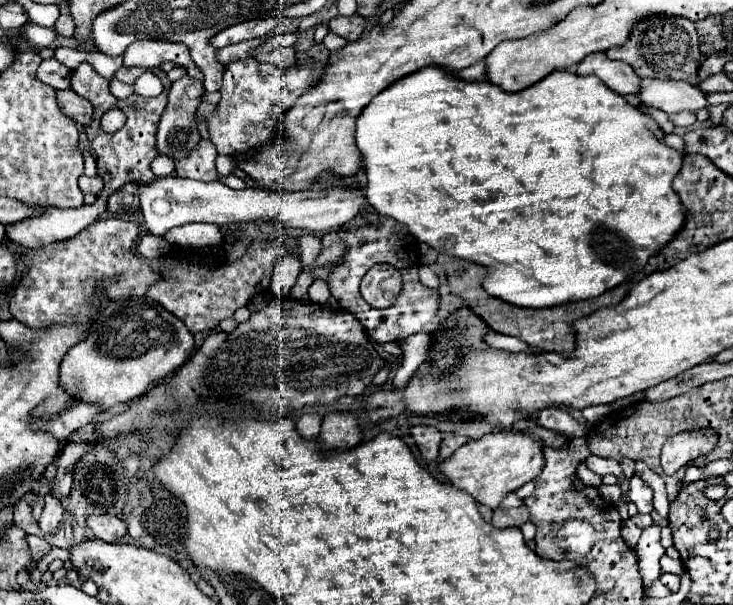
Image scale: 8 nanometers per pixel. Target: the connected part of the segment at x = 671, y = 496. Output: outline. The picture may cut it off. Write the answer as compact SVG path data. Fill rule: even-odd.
M680 469L675 473L675 475L672 475L671 477L663 477L665 484L666 484L666 491L668 495L669 502L673 502L677 495L679 494L680 488L681 488L681 481L685 474L685 469Z

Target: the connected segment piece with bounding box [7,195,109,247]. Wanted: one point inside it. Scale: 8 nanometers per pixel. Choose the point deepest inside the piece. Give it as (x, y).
(55, 224)

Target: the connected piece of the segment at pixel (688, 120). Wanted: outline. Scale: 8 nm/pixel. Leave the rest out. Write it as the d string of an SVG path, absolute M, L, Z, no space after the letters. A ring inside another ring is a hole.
M690 111L669 115L669 121L677 127L689 127L697 121L696 114Z

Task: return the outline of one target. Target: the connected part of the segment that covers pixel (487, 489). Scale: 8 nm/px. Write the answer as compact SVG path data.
M505 429L497 433L483 435L481 439L471 439L467 445L459 447L449 459L439 463L439 471L457 489L469 493L477 503L495 509L503 497L517 491L527 481L533 481L543 469L543 445L535 441L525 431Z

